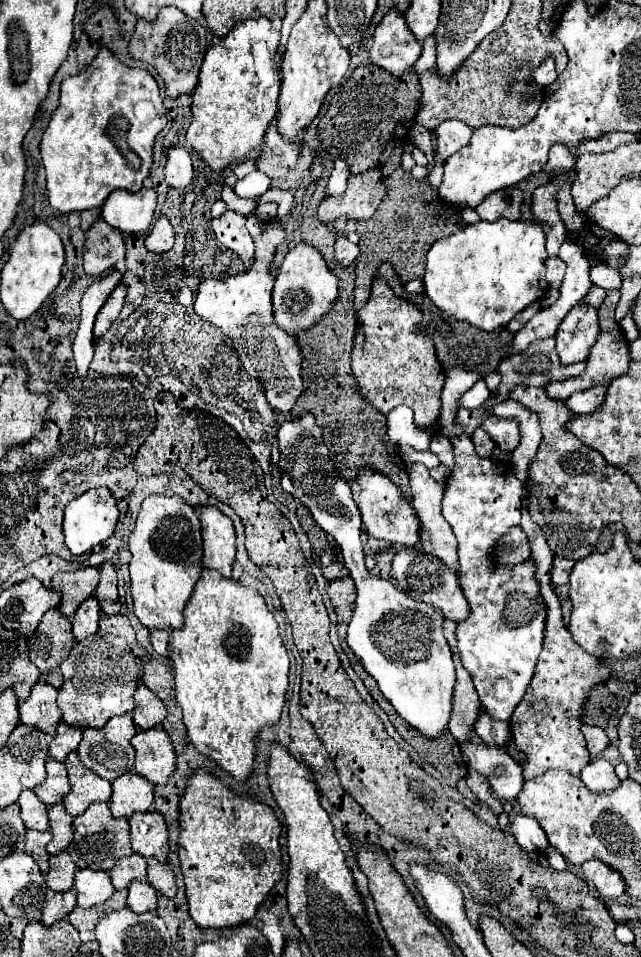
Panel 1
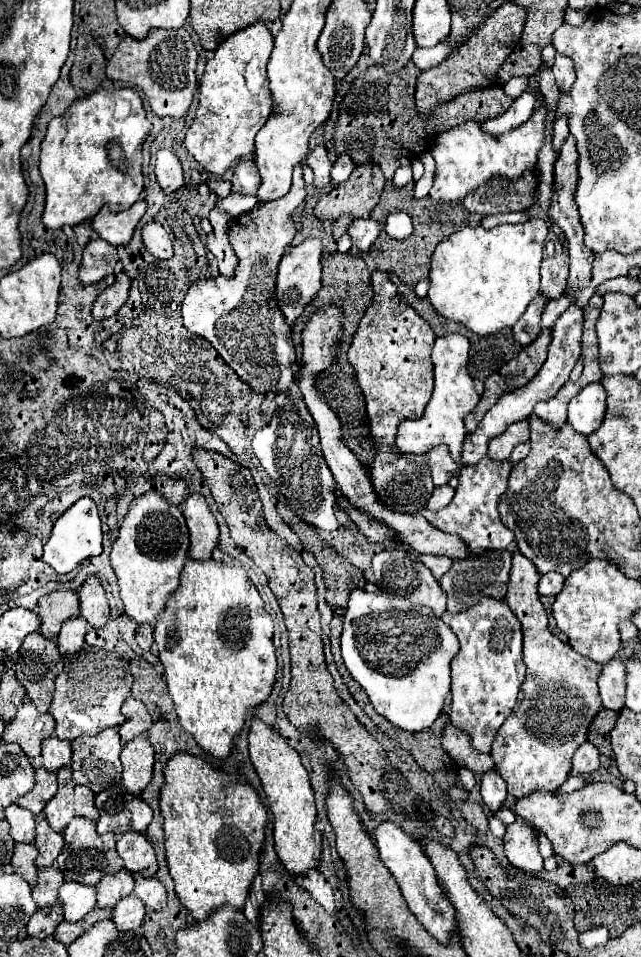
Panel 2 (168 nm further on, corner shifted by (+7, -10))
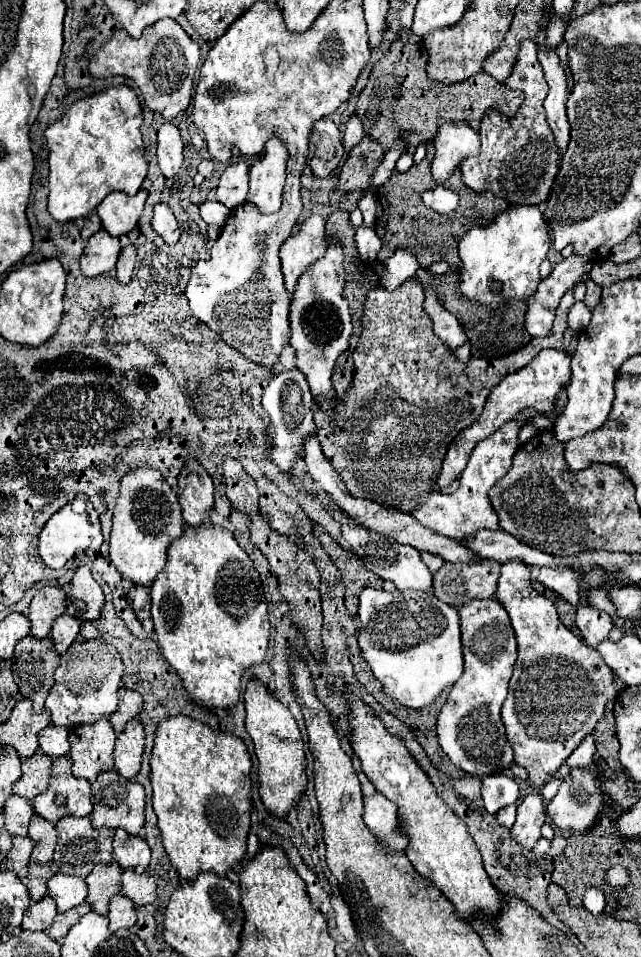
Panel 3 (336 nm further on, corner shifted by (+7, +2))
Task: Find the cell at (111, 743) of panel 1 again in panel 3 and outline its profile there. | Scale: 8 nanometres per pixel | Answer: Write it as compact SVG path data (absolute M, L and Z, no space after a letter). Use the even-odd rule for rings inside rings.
M107 718L97 720L95 724L75 726L69 730L73 776L93 782L97 774L113 768L113 746L115 732Z

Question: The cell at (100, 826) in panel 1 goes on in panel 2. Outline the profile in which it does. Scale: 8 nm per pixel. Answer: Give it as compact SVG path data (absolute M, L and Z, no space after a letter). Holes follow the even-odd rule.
M73 818L69 826L63 830L65 846L57 858L57 866L63 870L65 880L81 882L87 886L97 886L105 874L115 874L123 868L123 862L115 850L113 834L97 834L97 822L89 818Z

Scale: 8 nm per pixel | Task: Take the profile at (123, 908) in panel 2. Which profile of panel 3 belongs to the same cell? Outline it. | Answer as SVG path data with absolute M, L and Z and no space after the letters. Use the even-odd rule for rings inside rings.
M117 894L109 900L109 930L119 930L119 928L131 928L137 922L135 906L129 902L123 894Z

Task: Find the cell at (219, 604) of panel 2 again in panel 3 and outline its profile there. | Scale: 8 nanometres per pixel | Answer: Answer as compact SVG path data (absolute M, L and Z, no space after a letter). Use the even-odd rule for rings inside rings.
M203 522L201 526L185 524L183 536L171 542L167 564L151 586L151 616L157 644L167 662L181 676L189 696L207 708L231 708L241 694L241 676L251 666L265 660L269 642L269 614L259 572L253 568L247 552L237 544L231 530Z

